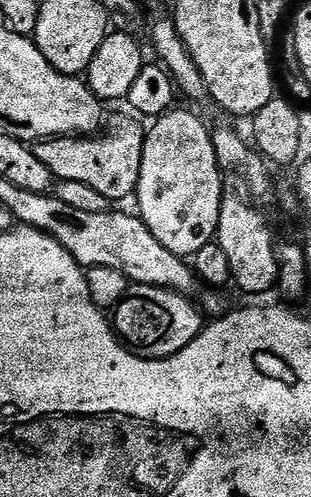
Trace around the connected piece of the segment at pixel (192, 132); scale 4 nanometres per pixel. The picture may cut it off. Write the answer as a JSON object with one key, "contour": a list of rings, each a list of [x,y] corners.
{"contour":[[[180,107],[174,108],[172,111],[164,113],[162,117],[156,118],[152,122],[153,130],[150,128],[145,135],[145,146],[143,147],[143,163],[139,171],[139,183],[137,184],[137,192],[135,194],[135,202],[141,210],[139,216],[149,230],[155,235],[155,239],[159,239],[159,243],[163,243],[163,247],[167,247],[167,251],[171,251],[175,255],[191,259],[203,247],[207,247],[217,236],[217,228],[219,227],[219,211],[223,200],[223,192],[221,193],[221,177],[223,178],[223,170],[217,164],[217,156],[215,155],[215,147],[213,146],[213,135],[210,126],[205,126],[199,118],[193,113],[188,113]]]}

